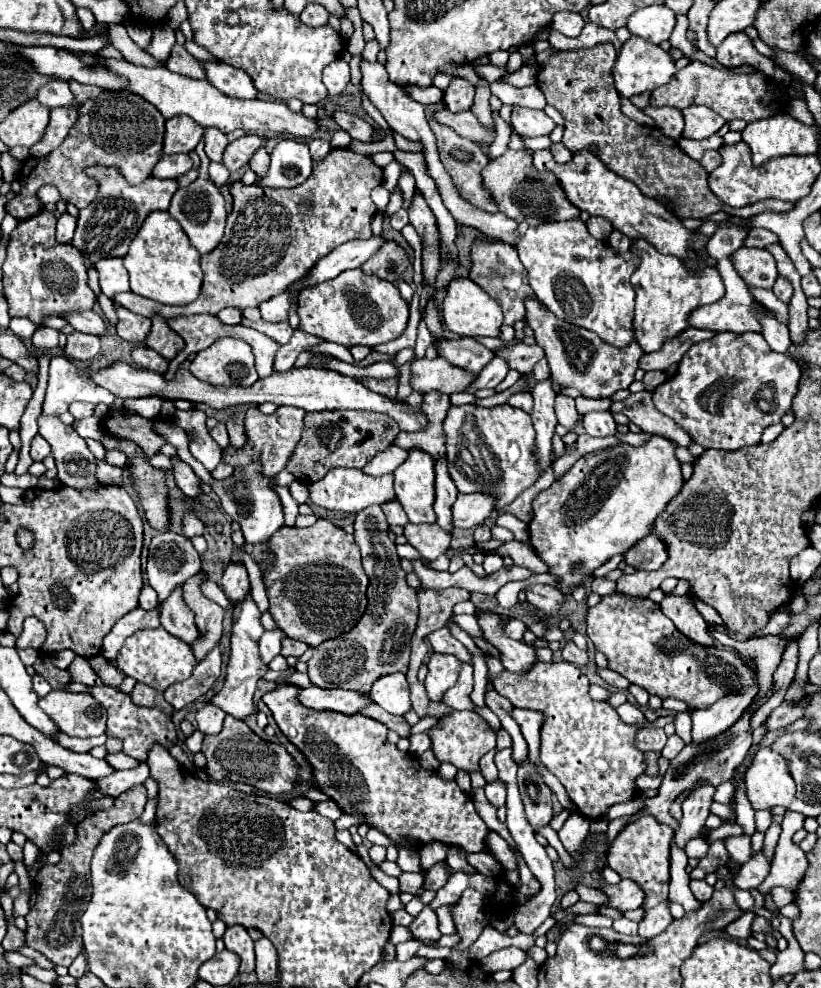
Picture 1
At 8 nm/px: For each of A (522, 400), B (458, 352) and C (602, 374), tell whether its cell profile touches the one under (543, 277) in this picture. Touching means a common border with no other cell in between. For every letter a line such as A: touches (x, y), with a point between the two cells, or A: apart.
A: apart
B: apart
C: touches (588, 329)

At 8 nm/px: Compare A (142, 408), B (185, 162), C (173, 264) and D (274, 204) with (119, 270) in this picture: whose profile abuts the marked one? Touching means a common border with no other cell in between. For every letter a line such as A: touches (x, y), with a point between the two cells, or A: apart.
A: apart
B: apart
C: touches (127, 272)
D: touches (121, 293)

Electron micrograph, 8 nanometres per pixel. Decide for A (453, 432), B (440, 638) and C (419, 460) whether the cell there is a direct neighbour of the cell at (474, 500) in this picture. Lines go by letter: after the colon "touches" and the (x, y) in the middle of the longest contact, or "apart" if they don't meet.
A: touches (480, 493)
B: apart
C: apart

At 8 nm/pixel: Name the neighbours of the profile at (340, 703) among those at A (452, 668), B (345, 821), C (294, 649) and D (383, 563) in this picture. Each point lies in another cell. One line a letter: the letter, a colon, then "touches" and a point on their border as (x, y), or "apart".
A: apart
B: apart
C: apart
D: touches (341, 688)

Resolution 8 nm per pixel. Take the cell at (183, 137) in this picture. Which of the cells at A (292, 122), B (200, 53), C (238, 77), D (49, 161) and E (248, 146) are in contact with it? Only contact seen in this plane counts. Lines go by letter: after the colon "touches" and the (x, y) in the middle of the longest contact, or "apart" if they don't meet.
A: touches (188, 117)
B: apart
C: apart
D: touches (163, 136)
E: apart

